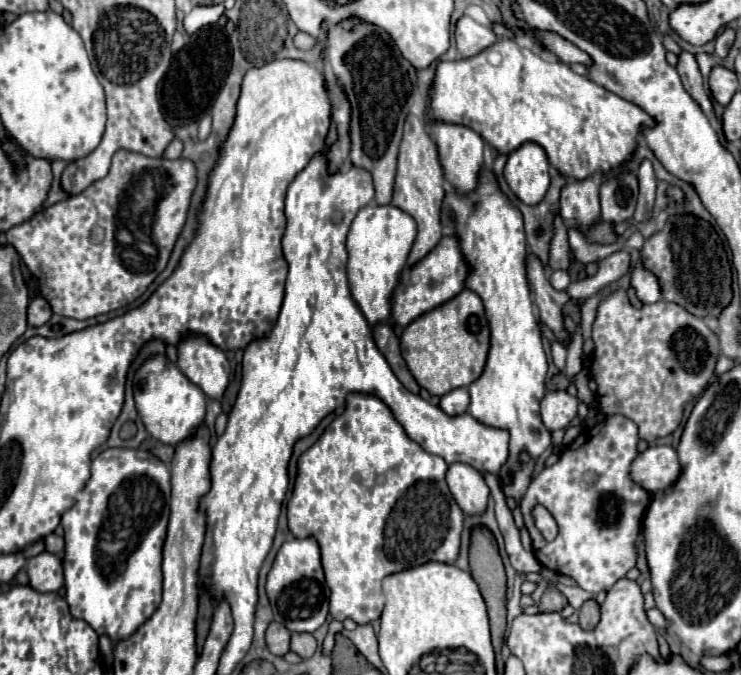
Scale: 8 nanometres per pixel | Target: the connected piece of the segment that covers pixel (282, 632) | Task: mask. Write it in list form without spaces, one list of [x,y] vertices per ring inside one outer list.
[[[271,622],[267,628],[267,648],[271,654],[275,656],[285,656],[289,652],[289,644],[291,644],[291,632],[279,624],[279,622]]]

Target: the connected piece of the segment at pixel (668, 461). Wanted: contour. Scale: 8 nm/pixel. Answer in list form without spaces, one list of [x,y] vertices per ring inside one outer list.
[[[649,446],[631,464],[631,476],[647,492],[667,490],[681,476],[681,462],[673,446]]]

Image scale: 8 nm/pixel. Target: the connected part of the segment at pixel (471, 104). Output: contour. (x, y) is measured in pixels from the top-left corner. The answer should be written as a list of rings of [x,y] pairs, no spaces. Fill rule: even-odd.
[[[517,37],[515,39],[499,38],[495,44],[491,44],[489,48],[485,48],[483,52],[479,52],[479,54],[475,54],[471,58],[461,58],[461,60],[453,60],[453,62],[439,62],[437,70],[435,70],[435,78],[433,78],[431,86],[429,86],[429,108],[427,110],[429,110],[431,120],[433,122],[447,122],[447,124],[461,124],[461,126],[467,126],[467,128],[475,130],[499,154],[511,154],[521,144],[535,142],[535,144],[539,144],[547,152],[549,164],[559,174],[563,174],[567,178],[575,178],[575,180],[585,180],[585,178],[593,176],[595,172],[611,172],[611,170],[623,166],[633,156],[633,152],[637,148],[637,136],[641,134],[641,130],[643,128],[653,128],[655,120],[645,110],[635,106],[633,102],[627,102],[627,100],[619,98],[617,94],[607,92],[603,86],[599,86],[597,82],[589,80],[587,76],[575,74],[567,64],[563,64],[563,62],[547,62],[547,60],[541,58],[541,50],[539,48],[540,45],[537,41],[530,37]]]

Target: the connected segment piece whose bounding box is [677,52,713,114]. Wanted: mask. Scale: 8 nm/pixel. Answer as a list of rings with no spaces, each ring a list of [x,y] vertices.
[[[683,52],[679,56],[679,64],[677,64],[677,72],[681,76],[681,82],[685,86],[685,90],[691,94],[691,98],[701,106],[701,110],[705,114],[713,114],[713,104],[711,104],[711,98],[707,96],[705,92],[705,86],[703,86],[703,76],[697,68],[697,60],[693,54],[689,52]]]

